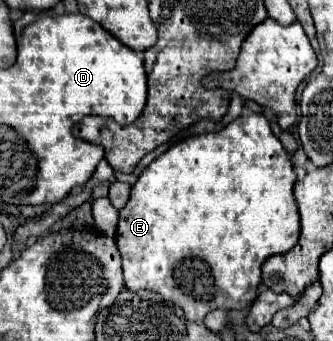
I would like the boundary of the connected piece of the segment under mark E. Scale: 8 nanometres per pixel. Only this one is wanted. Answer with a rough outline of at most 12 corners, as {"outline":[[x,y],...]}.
{"outline":[[244,107],[159,155],[115,241],[127,289],[245,309],[297,245],[289,153]]}

